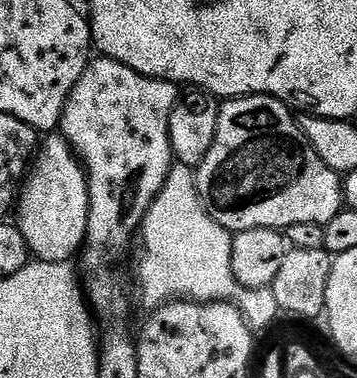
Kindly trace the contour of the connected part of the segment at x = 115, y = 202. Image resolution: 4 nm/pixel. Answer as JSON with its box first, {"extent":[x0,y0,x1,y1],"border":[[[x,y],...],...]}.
{"extent":[60,56,178,322],"border":[[[97,56],[79,76],[79,84],[75,84],[63,108],[60,133],[80,158],[89,178],[83,286],[92,313],[100,321],[121,322],[129,314],[125,282],[113,274],[113,265],[128,252],[129,245],[131,250],[141,222],[175,164],[169,121],[178,97],[178,83],[148,78],[127,68],[127,64]]]}

